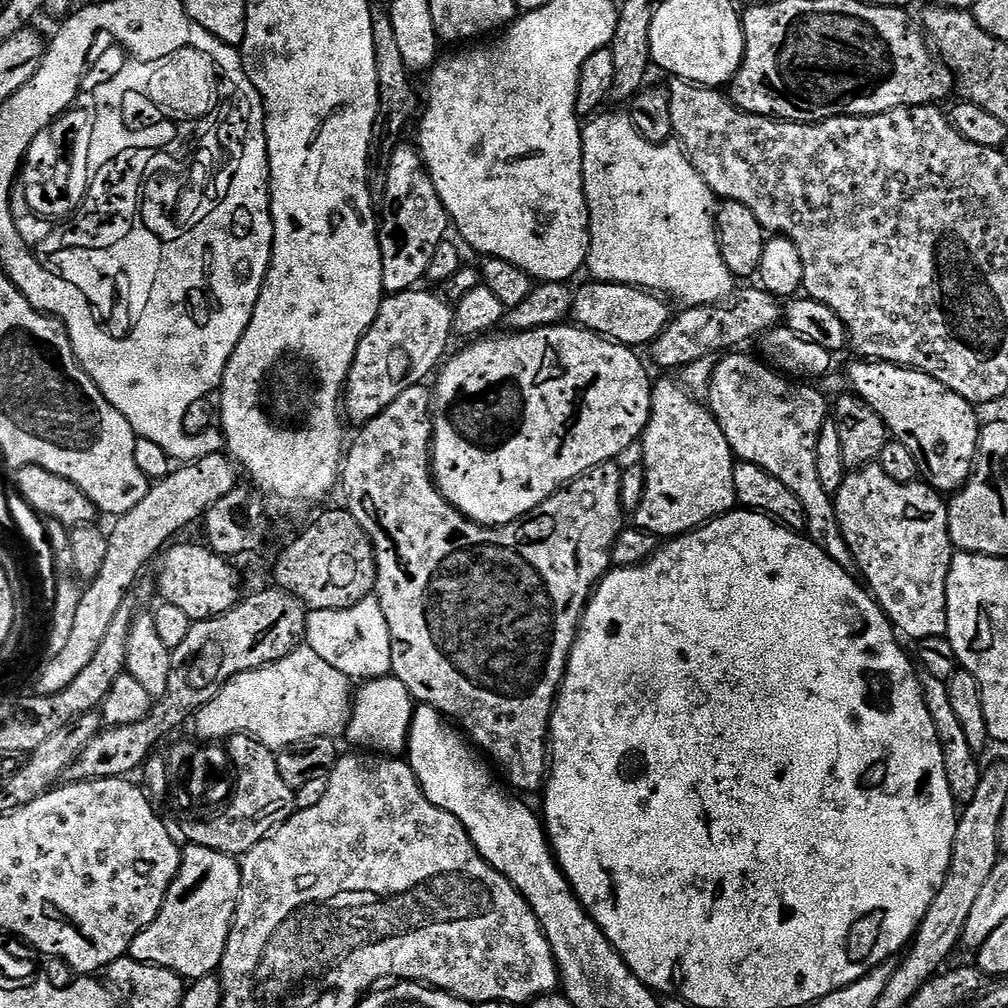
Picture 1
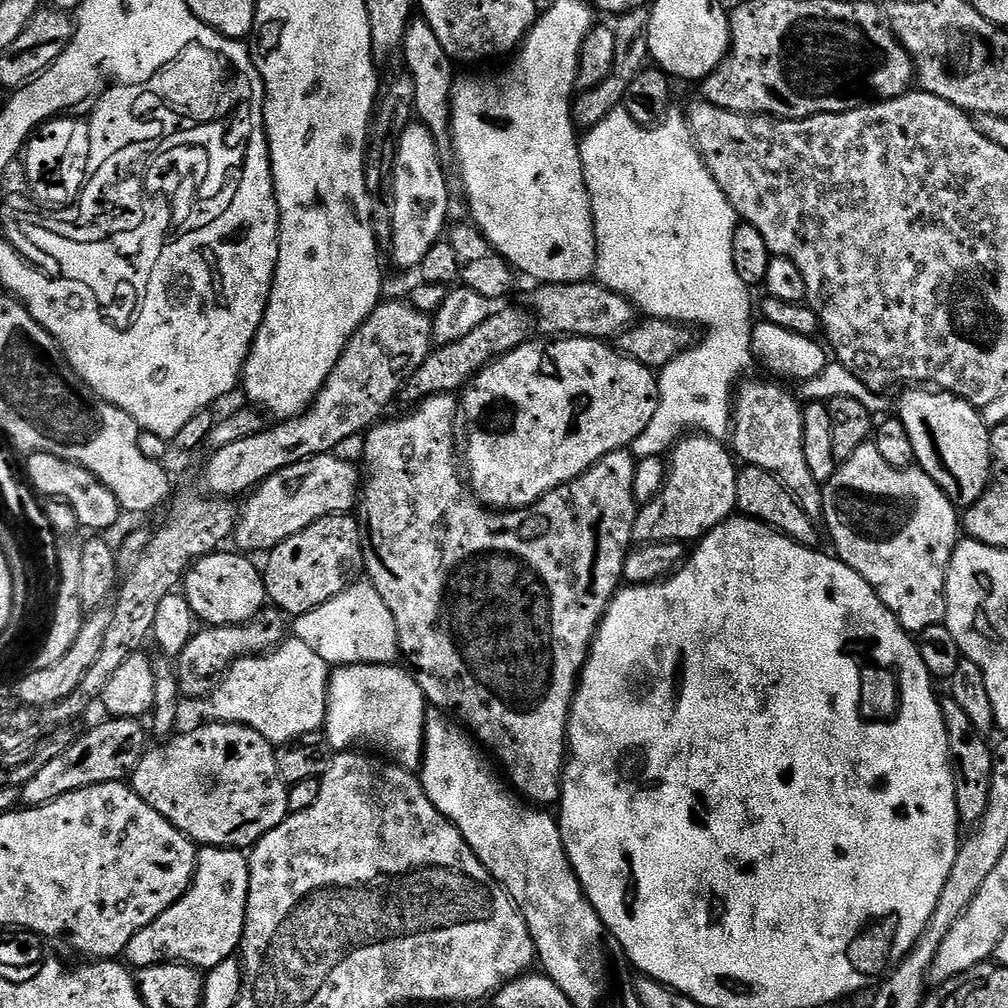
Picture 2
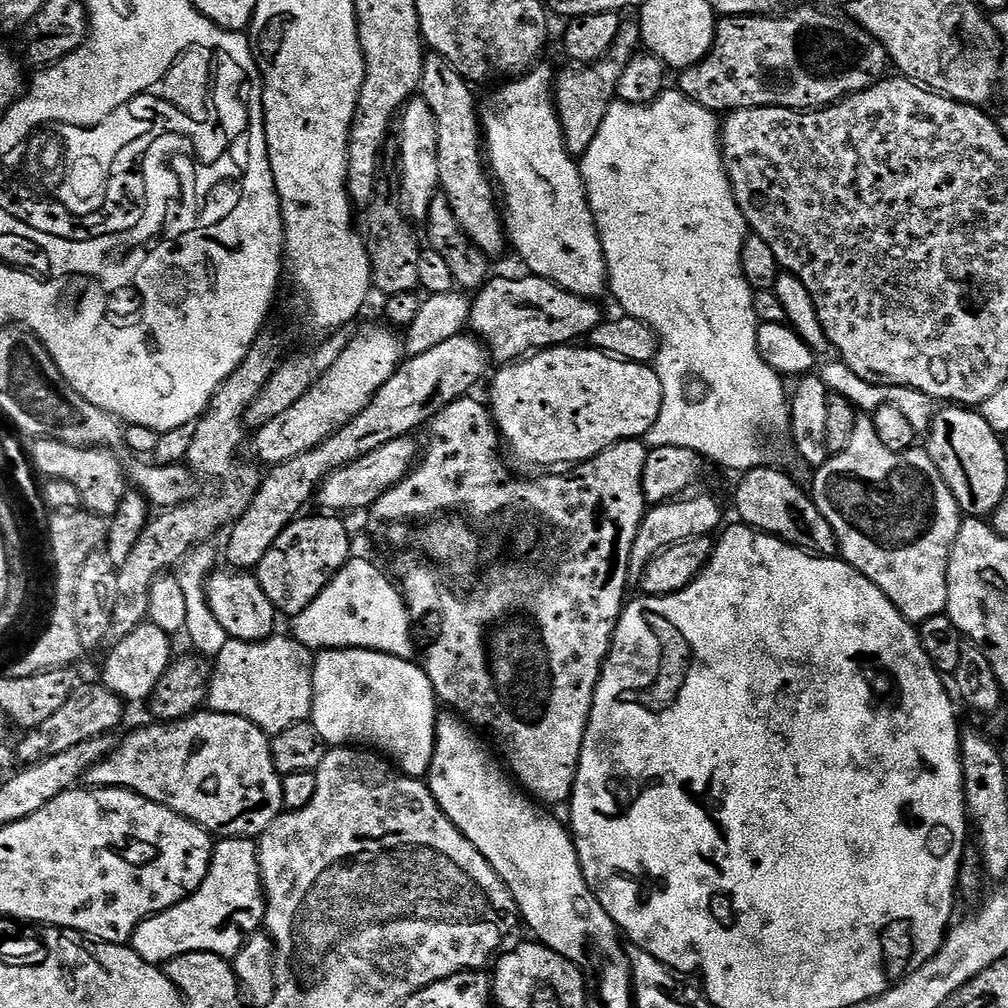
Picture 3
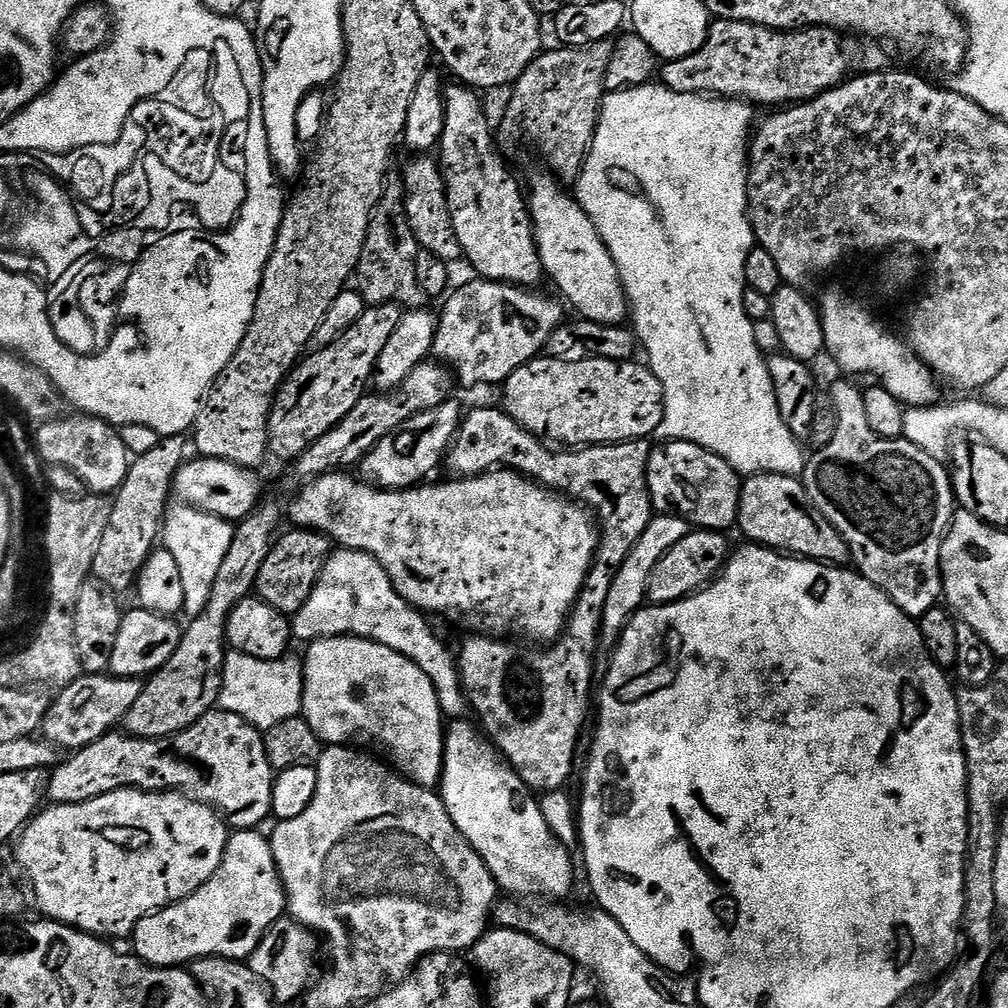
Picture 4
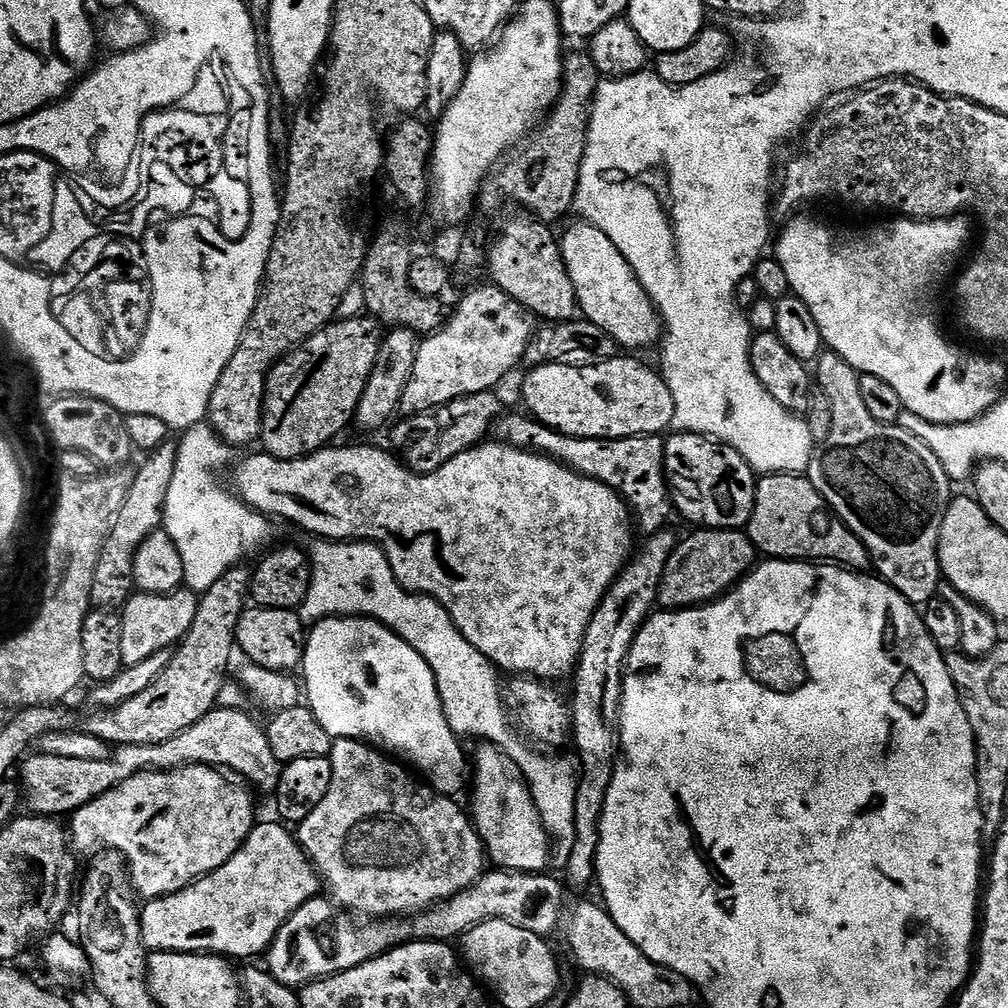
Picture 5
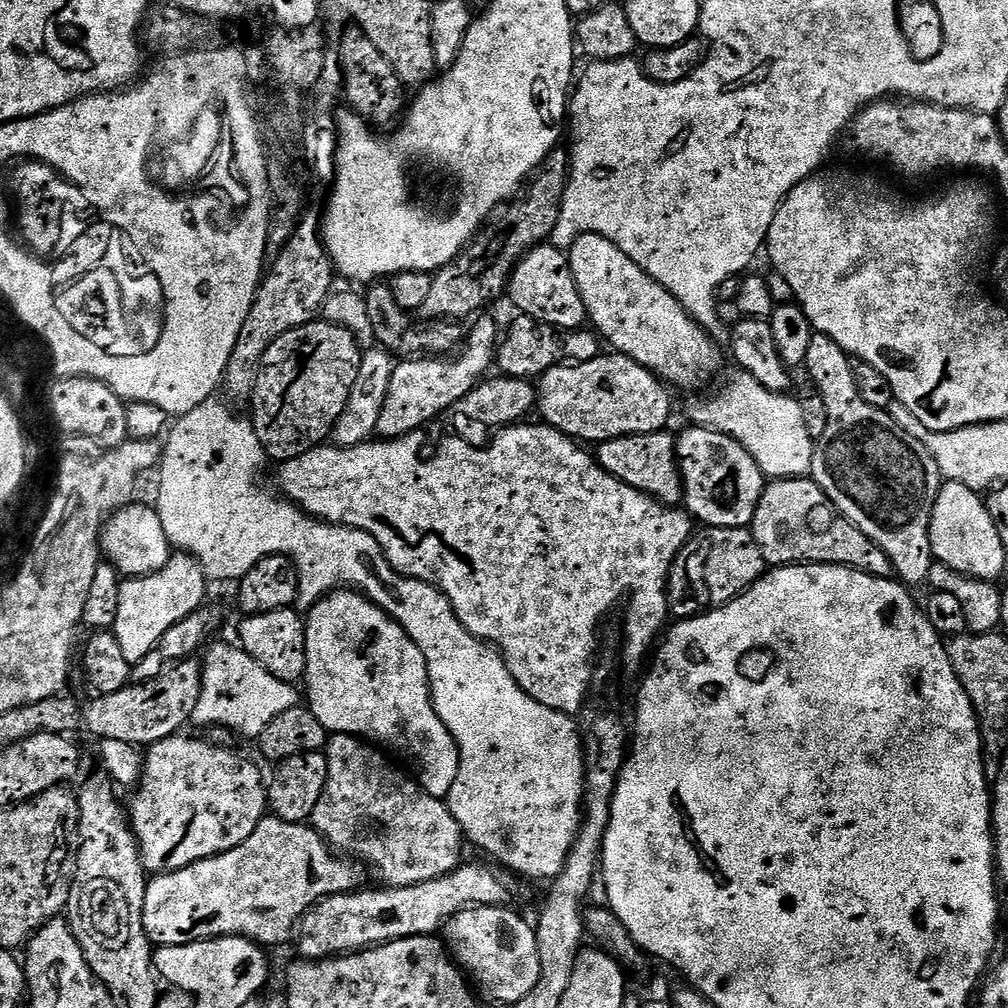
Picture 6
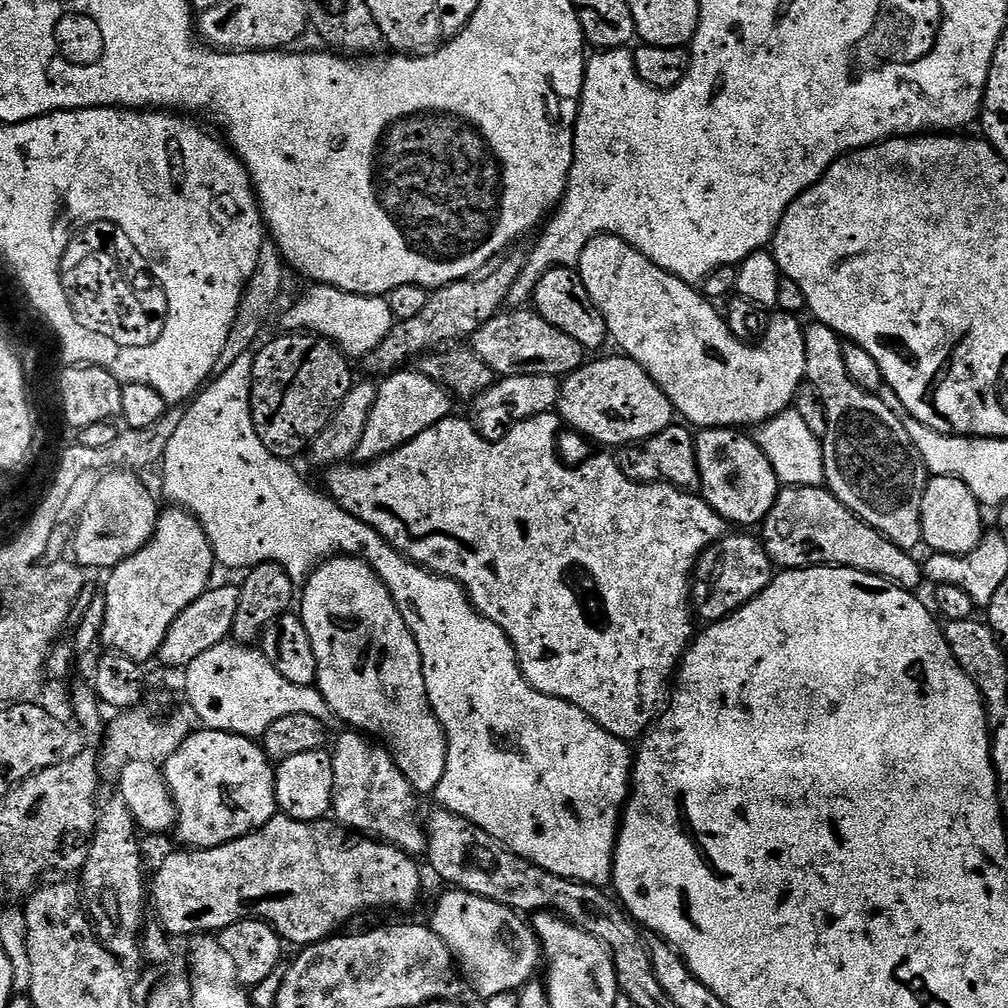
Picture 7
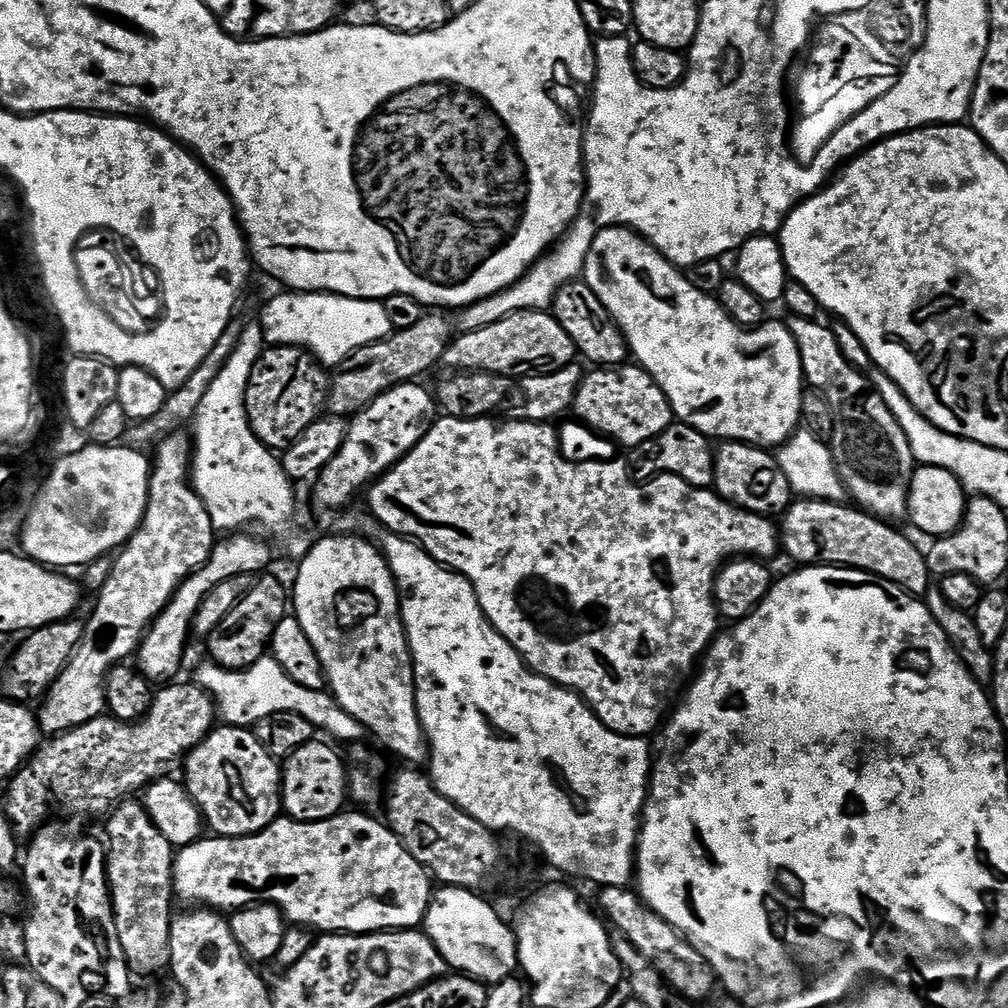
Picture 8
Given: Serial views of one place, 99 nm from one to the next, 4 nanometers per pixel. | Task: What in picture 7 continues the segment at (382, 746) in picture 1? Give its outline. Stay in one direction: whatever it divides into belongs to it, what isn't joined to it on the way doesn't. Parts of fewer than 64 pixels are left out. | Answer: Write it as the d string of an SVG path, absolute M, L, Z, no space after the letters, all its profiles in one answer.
M333 556L316 567L304 581L298 608L299 604L298 615L306 626L306 634L310 634L314 658L318 662L316 684L332 708L333 717L337 721L345 720L349 729L359 730L387 745L406 782L410 782L417 794L435 793L438 782L442 782L442 774L446 774L448 740L428 704L418 646L378 574L365 560L355 556Z

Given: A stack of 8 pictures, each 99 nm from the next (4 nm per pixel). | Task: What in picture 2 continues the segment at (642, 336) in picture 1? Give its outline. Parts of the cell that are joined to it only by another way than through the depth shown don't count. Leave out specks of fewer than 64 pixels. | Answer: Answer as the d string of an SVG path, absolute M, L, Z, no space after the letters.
M591 279L577 284L545 284L537 289L532 296L530 308L535 315L537 329L545 337L608 342L631 328L634 323L632 303L605 284L593 282Z

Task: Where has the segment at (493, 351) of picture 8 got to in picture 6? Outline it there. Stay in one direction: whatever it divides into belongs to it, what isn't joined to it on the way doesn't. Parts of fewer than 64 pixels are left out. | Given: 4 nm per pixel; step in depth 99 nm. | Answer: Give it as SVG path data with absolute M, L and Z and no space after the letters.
M523 314L515 317L517 320L503 333L502 343L498 348L498 368L505 376L515 376L518 380L539 378L551 368L569 360L578 364L590 362L601 355L602 340L595 331L584 328L555 328L549 324L539 324L534 318Z

